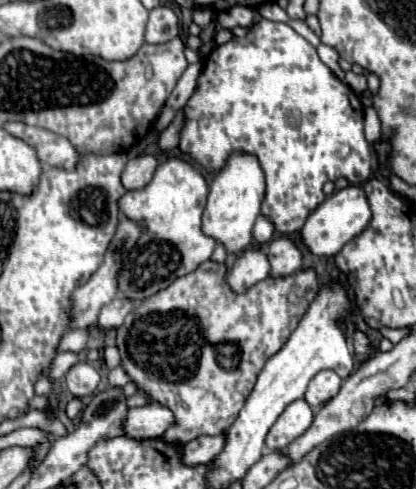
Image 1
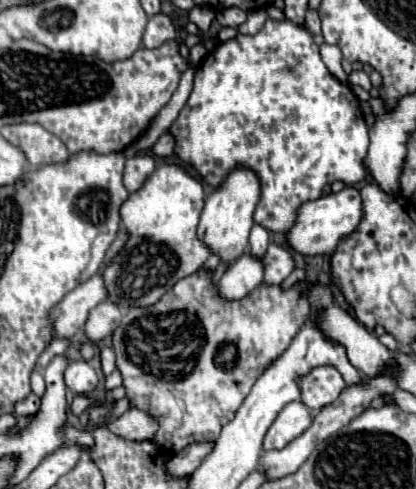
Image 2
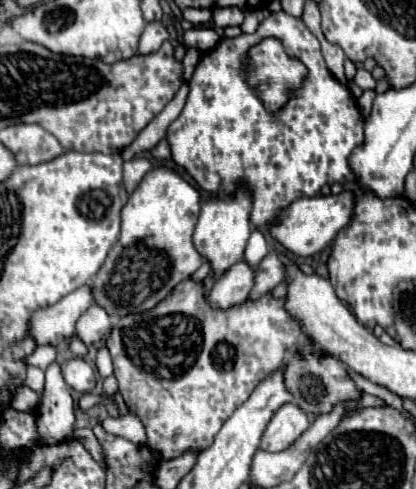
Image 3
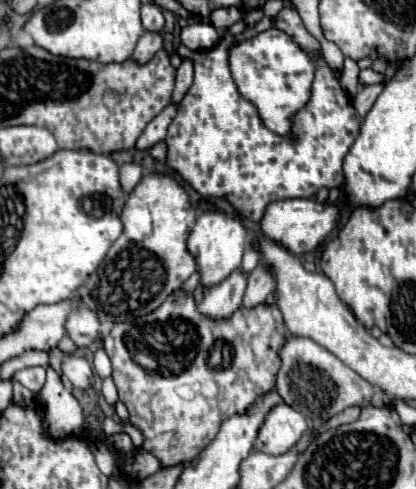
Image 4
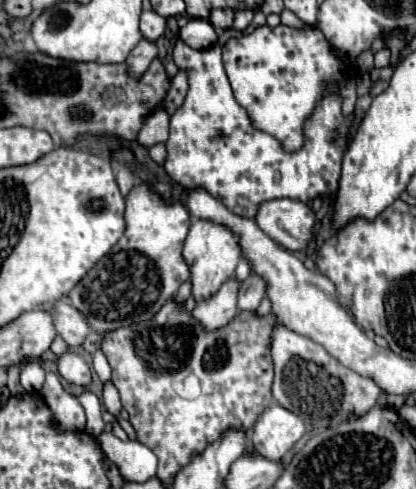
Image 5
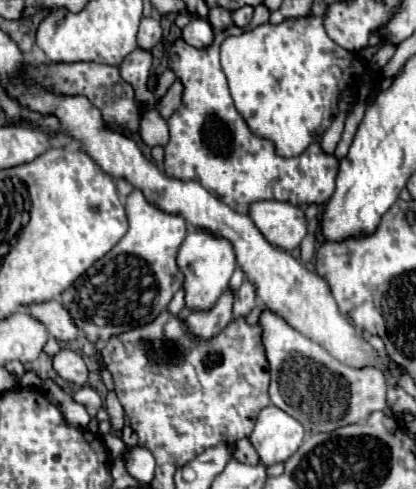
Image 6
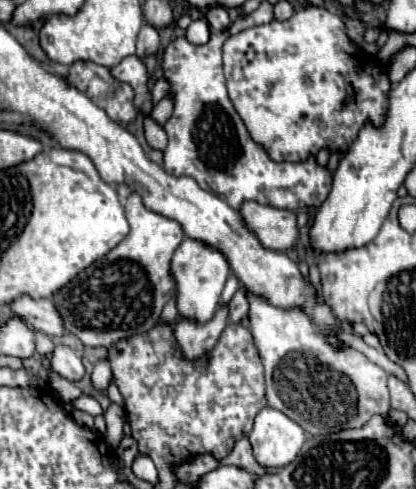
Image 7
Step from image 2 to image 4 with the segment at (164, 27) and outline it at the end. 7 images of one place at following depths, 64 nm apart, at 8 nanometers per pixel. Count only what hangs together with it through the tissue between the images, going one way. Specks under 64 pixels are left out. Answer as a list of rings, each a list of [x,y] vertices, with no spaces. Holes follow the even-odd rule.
[[[144,32],[142,38],[138,40],[132,60],[136,64],[146,64],[152,60],[152,56],[162,48],[162,36],[160,34],[152,34],[152,32]]]

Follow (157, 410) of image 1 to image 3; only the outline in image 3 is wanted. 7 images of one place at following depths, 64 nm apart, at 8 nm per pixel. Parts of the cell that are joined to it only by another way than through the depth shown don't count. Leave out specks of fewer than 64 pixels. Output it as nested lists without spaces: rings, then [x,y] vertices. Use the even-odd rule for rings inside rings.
[[[130,412],[126,416],[118,416],[118,418],[106,418],[102,422],[104,430],[110,432],[110,434],[116,434],[116,436],[122,436],[122,438],[128,438],[130,442],[134,444],[146,444],[146,432],[144,432],[144,426],[140,424],[140,420],[136,416],[132,416]]]

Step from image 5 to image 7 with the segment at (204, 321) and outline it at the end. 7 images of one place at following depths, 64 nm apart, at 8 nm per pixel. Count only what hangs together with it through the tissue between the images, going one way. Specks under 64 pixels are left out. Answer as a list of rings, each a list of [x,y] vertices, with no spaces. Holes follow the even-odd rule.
[[[218,308],[218,312],[208,324],[188,324],[188,320],[180,320],[176,324],[174,338],[184,360],[194,362],[214,348],[222,330],[226,328],[226,314],[226,308]]]

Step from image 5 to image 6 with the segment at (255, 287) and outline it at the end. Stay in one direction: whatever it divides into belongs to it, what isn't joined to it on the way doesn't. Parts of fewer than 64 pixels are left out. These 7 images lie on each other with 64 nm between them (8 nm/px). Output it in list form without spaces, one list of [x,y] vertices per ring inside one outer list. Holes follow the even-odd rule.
[[[244,280],[244,284],[240,286],[240,290],[234,294],[234,318],[246,316],[256,304],[258,302],[256,302],[254,286],[248,280]]]

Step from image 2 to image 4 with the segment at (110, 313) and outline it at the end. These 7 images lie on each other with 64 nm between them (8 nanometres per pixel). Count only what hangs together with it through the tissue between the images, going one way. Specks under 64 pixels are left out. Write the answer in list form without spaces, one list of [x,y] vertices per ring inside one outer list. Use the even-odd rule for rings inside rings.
[[[80,306],[68,314],[64,328],[66,328],[66,336],[72,338],[76,348],[84,348],[98,336],[100,322],[96,318],[96,312]]]

